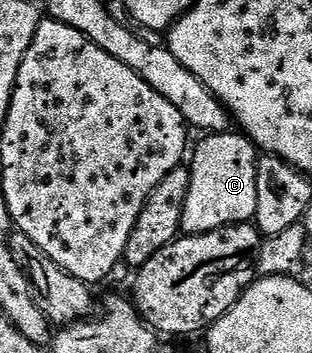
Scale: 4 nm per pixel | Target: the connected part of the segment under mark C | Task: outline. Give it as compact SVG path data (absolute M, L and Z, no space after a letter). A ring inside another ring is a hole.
M235 130L207 134L200 140L203 141L196 148L194 145L189 156L191 181L189 194L185 198L182 231L186 235L196 236L230 224L254 221L260 157L254 142L246 134Z

